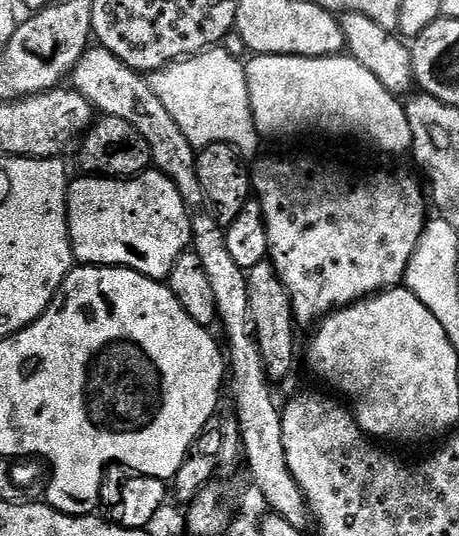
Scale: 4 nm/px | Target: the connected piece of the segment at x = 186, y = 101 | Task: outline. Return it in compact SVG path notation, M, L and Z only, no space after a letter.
M222 46L166 64L150 73L149 83L153 94L161 98L161 106L169 110L169 118L177 122L177 130L185 134L192 148L229 144L240 153L258 150L261 137L251 113L247 69L243 60L230 56Z

